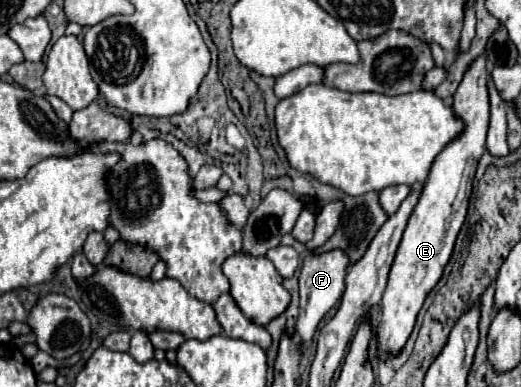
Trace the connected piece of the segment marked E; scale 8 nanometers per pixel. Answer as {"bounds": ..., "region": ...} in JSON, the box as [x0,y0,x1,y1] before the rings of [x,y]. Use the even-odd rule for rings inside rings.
{"bounds":[377,57,489,355],"region":[[[477,57],[469,71],[465,73],[453,103],[453,115],[465,123],[463,131],[447,143],[447,147],[435,157],[429,177],[423,185],[419,203],[415,205],[407,229],[403,233],[401,245],[397,249],[389,283],[381,301],[381,325],[377,329],[379,337],[379,353],[393,355],[403,349],[409,339],[415,317],[425,301],[425,295],[439,281],[449,257],[453,253],[453,245],[457,233],[467,215],[467,203],[473,189],[473,177],[477,169],[477,161],[485,151],[485,137],[489,127],[489,95],[487,95],[487,69],[485,57]]]}

